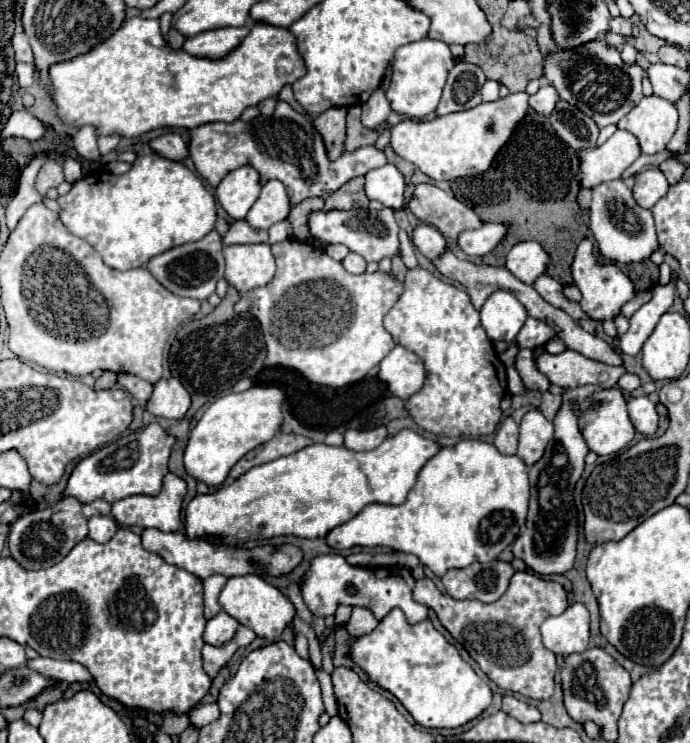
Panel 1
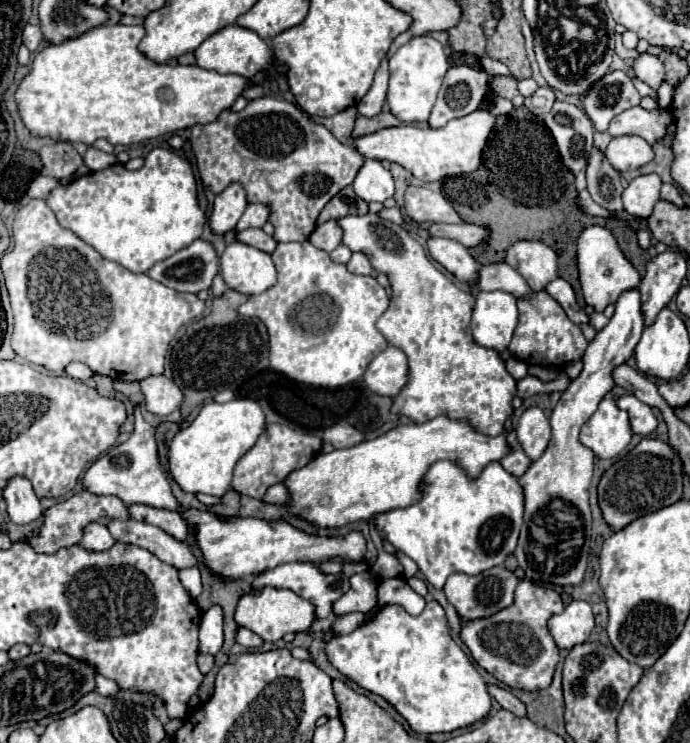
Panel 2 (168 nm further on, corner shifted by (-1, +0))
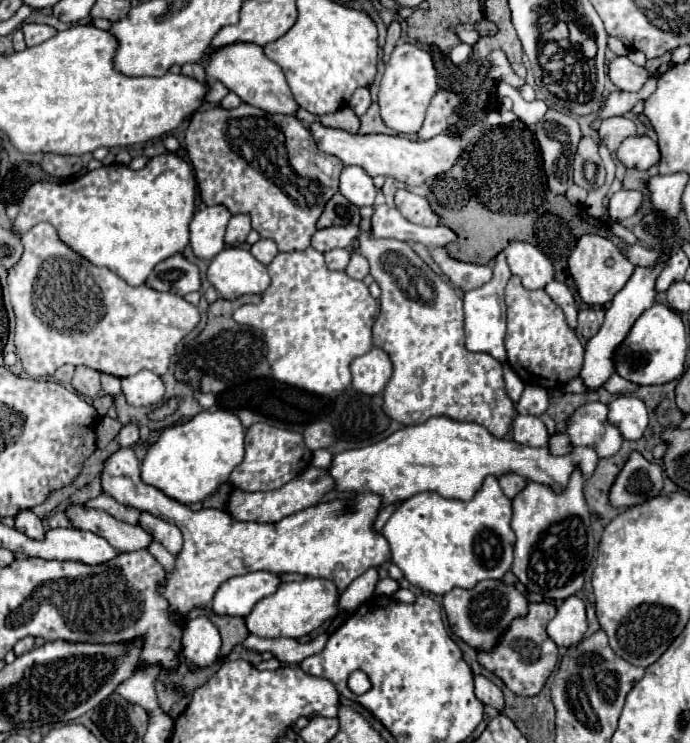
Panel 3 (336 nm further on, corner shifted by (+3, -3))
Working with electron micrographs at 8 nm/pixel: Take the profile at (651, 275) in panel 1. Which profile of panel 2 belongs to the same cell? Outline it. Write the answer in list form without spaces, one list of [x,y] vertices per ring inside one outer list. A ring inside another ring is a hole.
[[[524,106],[514,108],[506,116],[498,116],[480,168],[466,176],[448,178],[444,182],[444,194],[452,200],[452,206],[464,222],[482,224],[490,232],[488,240],[480,246],[480,252],[472,252],[478,264],[504,262],[506,250],[514,242],[540,240],[558,254],[558,276],[570,282],[576,296],[582,298],[576,270],[576,240],[586,226],[598,224],[610,228],[622,254],[640,272],[640,276],[646,274],[650,254],[638,246],[636,234],[626,228],[626,224],[622,226],[622,222],[610,220],[608,226],[606,218],[588,216],[578,208],[574,174],[562,166],[562,158],[558,158],[558,148],[554,146],[554,138],[550,130],[546,130],[544,120],[528,114]]]

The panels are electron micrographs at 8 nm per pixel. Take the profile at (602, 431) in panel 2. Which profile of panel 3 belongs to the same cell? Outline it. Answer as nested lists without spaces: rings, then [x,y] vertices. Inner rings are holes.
[[[590,401],[578,407],[566,419],[566,435],[572,445],[592,447],[598,457],[612,457],[622,445],[622,435],[606,419],[608,407],[600,401]]]

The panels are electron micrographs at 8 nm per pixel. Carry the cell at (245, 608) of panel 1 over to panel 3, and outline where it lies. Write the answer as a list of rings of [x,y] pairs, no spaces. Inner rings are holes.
[[[306,577],[302,581],[282,583],[274,595],[264,597],[256,603],[252,613],[244,619],[246,627],[252,635],[258,637],[302,637],[310,635],[312,631],[320,629],[326,621],[336,617],[338,613],[338,599],[340,593],[336,585],[328,579],[312,579]]]

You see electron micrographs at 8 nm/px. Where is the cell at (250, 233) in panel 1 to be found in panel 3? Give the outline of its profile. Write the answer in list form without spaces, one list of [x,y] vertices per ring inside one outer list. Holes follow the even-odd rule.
[[[260,239],[258,243],[254,243],[252,247],[250,247],[250,253],[260,261],[260,263],[264,263],[264,265],[270,265],[270,261],[276,257],[276,253],[278,253],[278,247],[274,245],[274,241],[270,241],[270,239]]]

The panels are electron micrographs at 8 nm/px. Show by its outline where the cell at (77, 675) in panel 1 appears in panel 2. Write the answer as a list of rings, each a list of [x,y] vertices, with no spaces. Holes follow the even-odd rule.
[[[96,674],[94,680],[96,680],[96,692],[102,694],[102,696],[112,696],[112,694],[118,692],[118,684],[116,682],[112,682],[112,680],[108,680],[108,678],[100,676],[100,674]]]

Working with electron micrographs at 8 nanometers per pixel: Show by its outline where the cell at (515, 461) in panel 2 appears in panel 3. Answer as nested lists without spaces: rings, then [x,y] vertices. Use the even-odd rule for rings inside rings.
[[[510,473],[510,475],[500,477],[500,487],[502,487],[502,491],[504,491],[504,495],[506,495],[508,499],[514,499],[514,497],[526,487],[526,481],[524,481],[520,475]]]

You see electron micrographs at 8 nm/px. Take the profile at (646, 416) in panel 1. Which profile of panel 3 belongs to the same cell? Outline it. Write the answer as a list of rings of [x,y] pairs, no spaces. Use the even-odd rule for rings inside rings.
[[[620,395],[610,403],[608,421],[618,427],[624,439],[640,439],[648,427],[646,405],[632,395]]]

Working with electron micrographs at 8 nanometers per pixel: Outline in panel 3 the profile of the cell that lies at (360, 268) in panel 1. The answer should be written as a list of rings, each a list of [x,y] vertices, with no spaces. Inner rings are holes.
[[[352,253],[352,259],[350,259],[348,267],[346,267],[346,273],[352,279],[364,279],[368,275],[368,261],[360,253]]]

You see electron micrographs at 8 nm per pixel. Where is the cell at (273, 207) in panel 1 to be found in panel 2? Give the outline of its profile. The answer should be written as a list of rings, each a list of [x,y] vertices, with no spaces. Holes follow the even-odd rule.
[[[248,204],[246,212],[242,214],[240,222],[236,224],[236,230],[244,228],[262,228],[270,218],[270,208],[266,204]]]

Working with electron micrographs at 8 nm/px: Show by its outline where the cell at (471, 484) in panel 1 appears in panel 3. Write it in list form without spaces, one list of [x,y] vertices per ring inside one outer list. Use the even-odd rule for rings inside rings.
[[[486,477],[482,489],[476,493],[472,501],[456,501],[456,499],[436,499],[434,493],[416,493],[406,499],[388,523],[382,529],[382,535],[390,543],[392,561],[404,573],[404,577],[434,595],[446,595],[454,587],[472,589],[476,583],[484,579],[502,579],[504,573],[512,567],[512,551],[514,551],[514,531],[510,527],[512,519],[512,501],[502,493],[496,477]]]

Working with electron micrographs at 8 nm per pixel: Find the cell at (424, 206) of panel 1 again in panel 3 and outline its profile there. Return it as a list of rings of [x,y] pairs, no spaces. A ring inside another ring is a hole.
[[[398,189],[394,195],[394,205],[408,221],[416,225],[426,225],[426,227],[438,225],[438,215],[432,213],[428,201],[420,195],[414,195],[406,189]]]

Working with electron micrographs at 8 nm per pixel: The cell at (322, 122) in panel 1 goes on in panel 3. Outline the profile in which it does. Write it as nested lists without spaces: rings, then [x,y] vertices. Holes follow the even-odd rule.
[[[342,107],[336,113],[326,113],[322,117],[314,117],[314,121],[320,121],[326,127],[334,127],[334,129],[344,129],[348,133],[358,133],[360,127],[360,119],[354,115],[354,111],[350,107]]]

